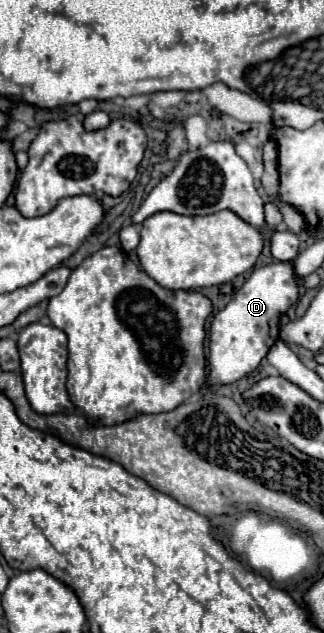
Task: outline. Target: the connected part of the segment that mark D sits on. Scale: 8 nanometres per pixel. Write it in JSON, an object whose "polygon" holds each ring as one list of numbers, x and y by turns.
{"polygon":[[274,262,256,268,236,292,234,300,212,320,210,336,210,370,214,384,230,384,256,370,260,360,280,334,280,314,298,300,294,270,288,262]]}

